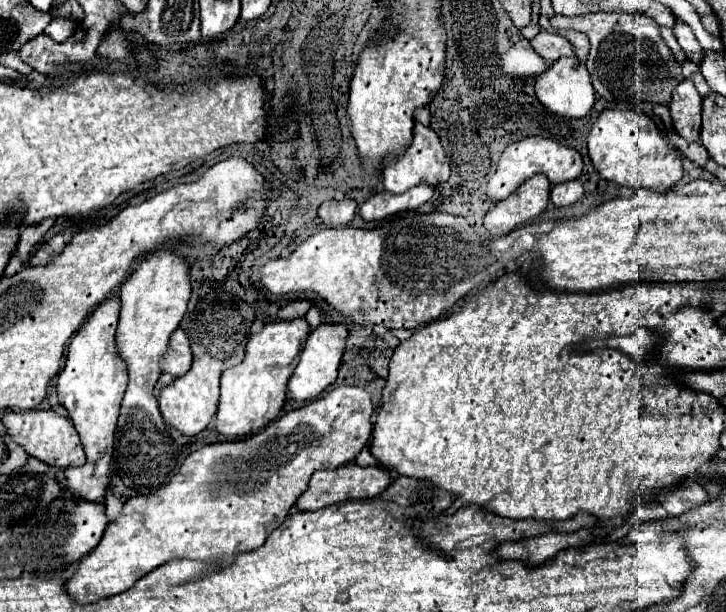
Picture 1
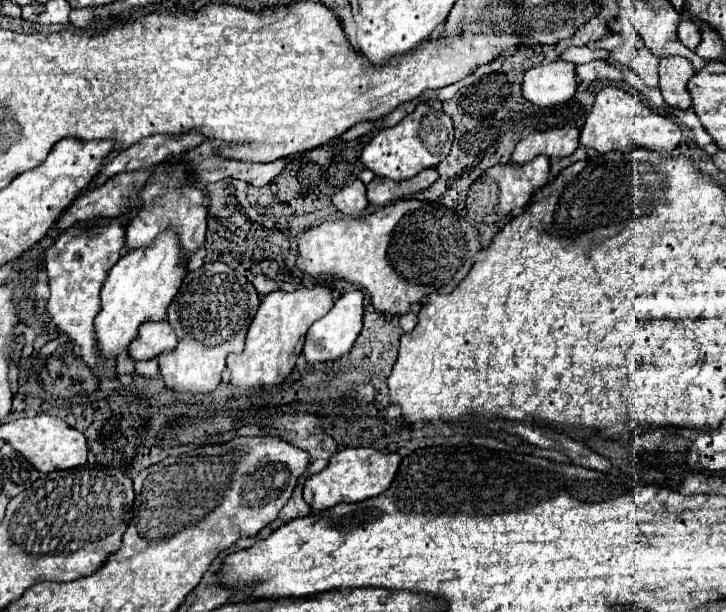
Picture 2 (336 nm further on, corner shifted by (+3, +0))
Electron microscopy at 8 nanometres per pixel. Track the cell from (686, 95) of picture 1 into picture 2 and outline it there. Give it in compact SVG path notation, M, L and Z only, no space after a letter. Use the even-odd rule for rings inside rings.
M670 56L670 58L660 58L658 66L658 76L660 76L660 92L672 108L678 110L688 110L690 108L690 96L688 96L688 76L692 76L694 68L690 60L682 56Z

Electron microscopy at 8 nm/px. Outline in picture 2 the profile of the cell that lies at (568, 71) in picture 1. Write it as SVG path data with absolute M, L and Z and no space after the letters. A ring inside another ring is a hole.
M558 60L530 68L522 80L522 94L536 106L568 102L576 92L574 64Z

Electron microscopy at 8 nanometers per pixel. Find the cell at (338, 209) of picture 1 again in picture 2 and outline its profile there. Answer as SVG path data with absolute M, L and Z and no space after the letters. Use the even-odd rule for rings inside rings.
M354 180L352 184L344 186L340 192L334 194L332 202L340 212L344 212L348 216L360 216L364 212L364 208L368 206L364 182L362 180Z

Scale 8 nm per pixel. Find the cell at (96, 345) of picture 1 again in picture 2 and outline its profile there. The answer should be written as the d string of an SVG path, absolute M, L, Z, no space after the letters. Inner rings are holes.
M162 232L146 248L134 248L112 266L102 286L102 310L94 320L96 340L104 358L116 358L122 348L136 338L138 326L146 320L166 318L168 304L178 294L186 266L182 260L182 246L174 232Z

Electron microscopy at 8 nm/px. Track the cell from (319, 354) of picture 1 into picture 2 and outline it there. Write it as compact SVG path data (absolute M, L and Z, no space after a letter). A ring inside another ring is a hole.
M360 288L350 290L346 294L342 294L334 306L330 308L330 312L326 316L322 316L320 320L316 320L306 334L306 342L304 342L304 356L306 362L326 362L326 360L336 360L342 354L346 354L352 344L356 342L360 330L362 330L362 314L364 314L364 294Z

